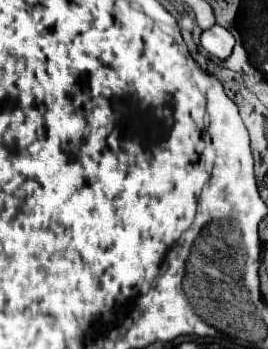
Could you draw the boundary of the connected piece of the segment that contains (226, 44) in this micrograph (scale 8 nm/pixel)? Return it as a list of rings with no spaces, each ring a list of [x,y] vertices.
[[[215,24],[213,28],[205,30],[201,34],[201,46],[215,58],[225,60],[231,56],[233,46],[235,46],[235,38],[231,36],[231,32],[219,24]]]

